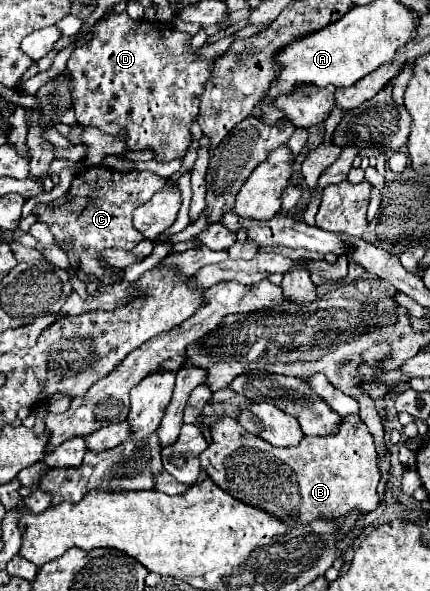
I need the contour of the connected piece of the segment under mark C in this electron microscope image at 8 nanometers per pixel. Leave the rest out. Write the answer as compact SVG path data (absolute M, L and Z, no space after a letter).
M88 167L74 177L64 205L50 207L50 203L38 203L32 213L38 221L48 225L58 243L66 243L68 239L72 241L72 251L80 265L80 255L84 251L98 257L104 249L134 249L144 237L132 227L132 211L162 187L164 179L150 171L120 173L108 167Z

